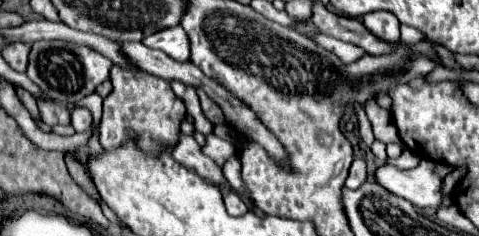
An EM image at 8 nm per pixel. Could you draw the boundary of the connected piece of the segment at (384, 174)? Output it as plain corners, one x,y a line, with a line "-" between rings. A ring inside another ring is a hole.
422,160
412,170
382,164
376,168
376,182
390,194
406,198
416,208
438,206
444,194
440,190
440,178
434,174
434,166
436,164
430,160

